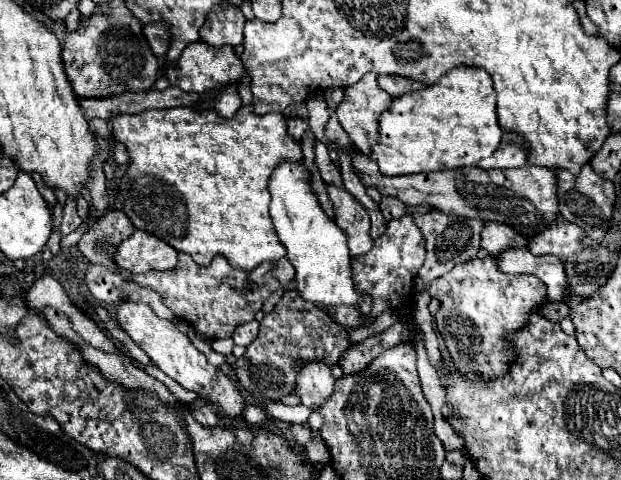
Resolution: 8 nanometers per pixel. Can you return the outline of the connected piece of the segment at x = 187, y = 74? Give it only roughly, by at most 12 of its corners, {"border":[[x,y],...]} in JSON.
{"border":[[188,45],[168,81],[208,93],[244,75],[232,47]]}

